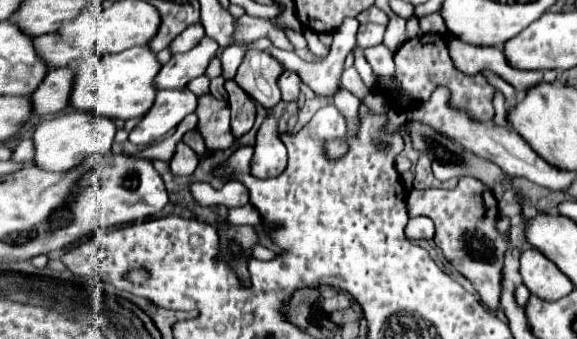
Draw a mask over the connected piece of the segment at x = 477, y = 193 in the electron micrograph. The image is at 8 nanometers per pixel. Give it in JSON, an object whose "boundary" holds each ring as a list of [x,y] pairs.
{"boundary":[[[461,177],[459,187],[453,191],[443,189],[425,189],[425,191],[409,191],[407,195],[407,211],[409,215],[425,215],[435,221],[435,245],[441,247],[445,259],[471,281],[473,289],[479,293],[481,301],[489,309],[499,307],[501,297],[501,271],[503,259],[507,253],[507,235],[497,233],[497,201],[493,197],[493,205],[489,205],[489,213],[485,207],[487,187],[473,177]]]}

